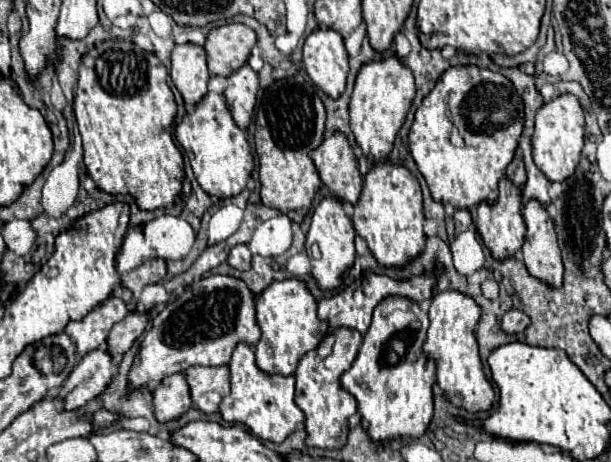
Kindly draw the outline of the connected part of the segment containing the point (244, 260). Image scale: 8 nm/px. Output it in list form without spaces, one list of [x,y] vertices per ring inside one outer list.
[[[240,243],[240,245],[234,245],[228,253],[228,263],[238,269],[238,271],[246,271],[250,269],[250,261],[252,261],[252,253],[248,249],[246,243]]]

